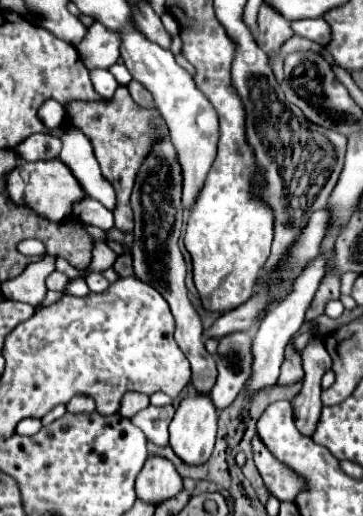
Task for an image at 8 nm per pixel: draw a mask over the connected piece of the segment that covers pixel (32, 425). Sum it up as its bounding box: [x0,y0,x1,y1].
[17,419,41,435]

